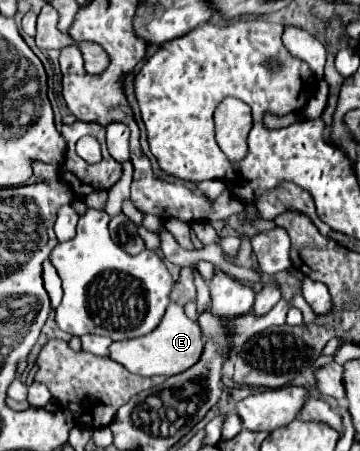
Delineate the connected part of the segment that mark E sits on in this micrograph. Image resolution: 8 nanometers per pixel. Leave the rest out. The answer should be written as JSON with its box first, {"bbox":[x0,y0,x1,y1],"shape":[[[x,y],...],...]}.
{"bbox":[110,302,204,376],"shape":[[[176,302],[170,304],[166,310],[166,316],[162,318],[162,324],[150,336],[134,338],[134,340],[122,340],[122,342],[112,342],[110,344],[110,358],[118,364],[122,364],[126,370],[138,374],[138,376],[174,376],[190,366],[194,366],[204,352],[204,338],[198,322],[190,320],[184,312],[184,308]]]}

